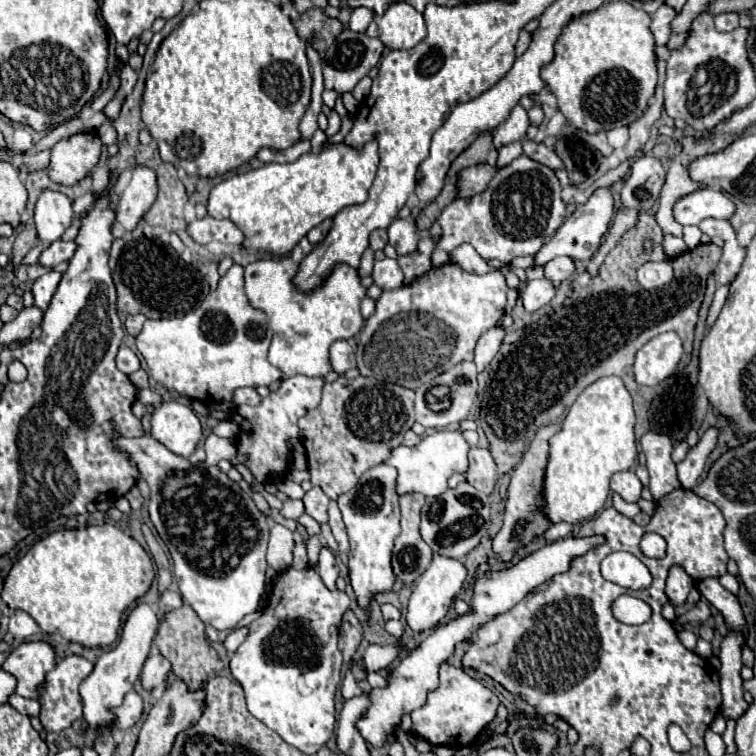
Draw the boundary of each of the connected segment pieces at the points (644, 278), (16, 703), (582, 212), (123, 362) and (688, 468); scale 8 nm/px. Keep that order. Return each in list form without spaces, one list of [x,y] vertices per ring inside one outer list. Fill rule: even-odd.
[[[670,257],[661,262],[645,263],[638,269],[638,283],[644,289],[656,289],[656,287],[664,287],[666,283],[670,283],[670,279],[674,278],[674,271],[671,266]]]
[[[16,693],[10,695],[8,703],[10,703],[16,711],[20,711],[20,713],[24,713],[24,715],[30,715],[30,717],[32,717],[32,715],[38,715],[38,711],[40,711],[40,703],[38,703],[36,699],[24,699],[24,697],[16,695]]]
[[[604,187],[604,189],[596,189],[592,193],[592,197],[580,205],[564,223],[562,227],[554,233],[554,237],[544,243],[540,247],[540,251],[534,255],[534,265],[546,265],[548,261],[552,261],[554,257],[570,257],[570,259],[578,259],[578,261],[586,261],[590,259],[598,247],[600,247],[600,241],[604,237],[604,233],[608,231],[608,225],[614,217],[614,201],[612,201],[612,195],[610,195],[610,189]]]
[[[122,345],[120,351],[118,351],[118,355],[116,355],[116,367],[120,371],[124,371],[126,375],[130,375],[132,371],[140,369],[140,361],[138,361],[138,357],[126,345]]]
[[[708,427],[698,443],[688,449],[688,455],[682,463],[678,463],[678,479],[682,483],[684,489],[692,489],[698,481],[698,477],[702,475],[702,469],[704,469],[704,463],[708,459],[708,455],[712,453],[712,449],[716,447],[716,441],[718,441],[718,435],[720,435],[720,429],[718,427]]]

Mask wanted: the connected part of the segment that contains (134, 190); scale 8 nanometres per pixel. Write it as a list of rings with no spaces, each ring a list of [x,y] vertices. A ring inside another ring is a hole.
[[[136,165],[132,169],[130,185],[126,187],[126,191],[120,197],[116,221],[122,223],[128,231],[132,231],[136,227],[138,219],[156,201],[156,191],[158,191],[156,171],[152,171],[150,167],[144,167],[144,165]]]

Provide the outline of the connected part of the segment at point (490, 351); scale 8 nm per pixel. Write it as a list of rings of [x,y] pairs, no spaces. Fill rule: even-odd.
[[[494,325],[478,339],[476,351],[474,351],[474,363],[476,363],[478,371],[482,371],[494,359],[494,355],[498,353],[498,349],[504,341],[504,335],[506,335],[506,331],[502,327]]]

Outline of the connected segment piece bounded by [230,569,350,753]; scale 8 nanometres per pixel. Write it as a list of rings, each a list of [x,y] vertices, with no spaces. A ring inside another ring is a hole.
[[[288,569],[274,583],[268,605],[262,609],[262,615],[250,623],[246,641],[230,659],[232,677],[246,693],[248,711],[266,727],[274,729],[286,743],[304,753],[316,753],[334,733],[334,693],[342,669],[342,653],[336,643],[342,613],[348,609],[348,603],[348,595],[342,591],[328,591],[316,571]],[[288,619],[304,619],[302,627],[308,635],[300,635],[300,643],[318,655],[314,667],[308,663],[278,663],[272,659],[270,649],[266,649],[270,637],[280,629],[280,623]]]

